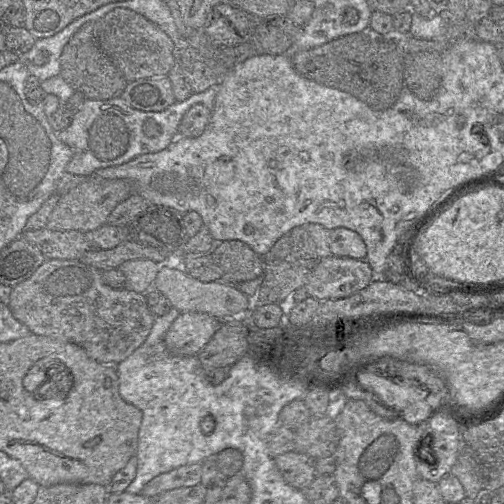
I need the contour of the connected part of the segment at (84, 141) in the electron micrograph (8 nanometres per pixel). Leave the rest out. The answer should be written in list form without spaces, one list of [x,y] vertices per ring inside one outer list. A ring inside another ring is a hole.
[[[216,87],[193,93],[181,102],[175,102],[160,112],[144,112],[130,107],[121,97],[109,100],[85,99],[68,128],[56,132],[58,138],[73,151],[66,172],[88,177],[100,168],[118,166],[140,155],[156,153],[167,148],[177,137],[183,115],[194,104],[203,104],[213,110]]]

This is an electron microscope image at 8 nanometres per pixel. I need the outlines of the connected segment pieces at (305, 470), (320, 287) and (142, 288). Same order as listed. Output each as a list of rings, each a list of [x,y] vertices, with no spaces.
[[[289,451],[274,458],[284,480],[304,491],[316,477],[314,459],[298,451]]]
[[[320,254],[305,288],[319,301],[346,298],[367,287],[375,277],[366,260]]]
[[[134,259],[122,263],[118,269],[126,278],[126,289],[146,294],[153,288],[161,264],[149,259]]]

